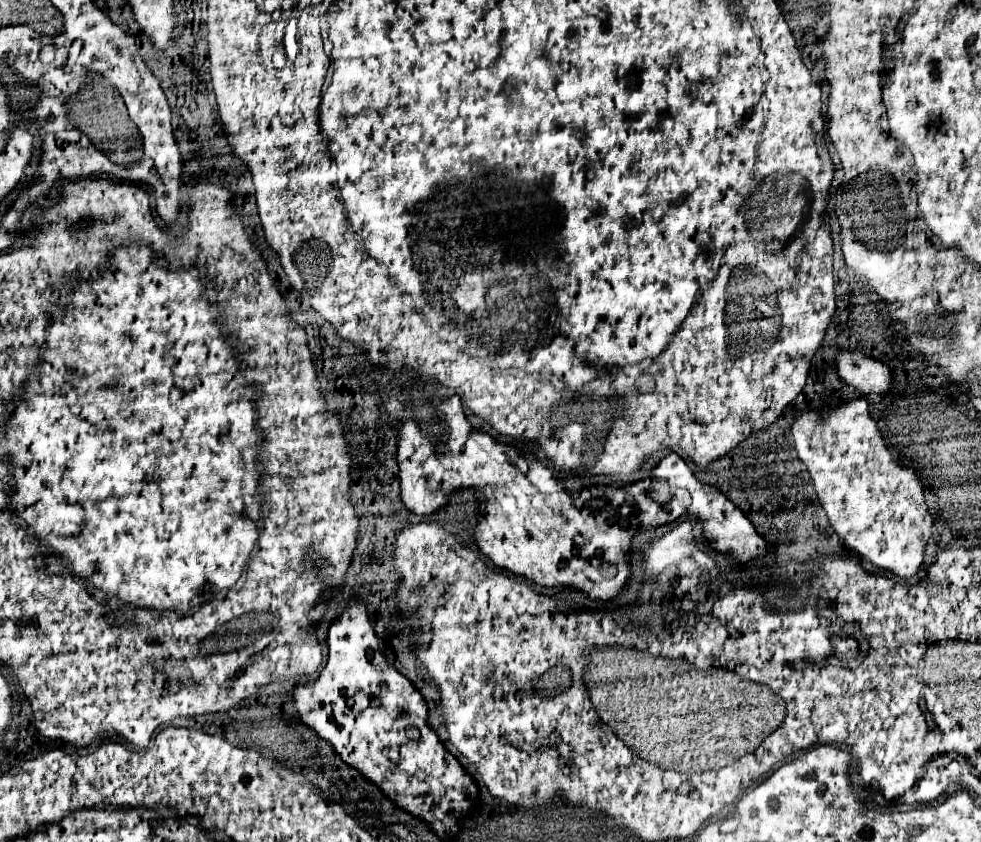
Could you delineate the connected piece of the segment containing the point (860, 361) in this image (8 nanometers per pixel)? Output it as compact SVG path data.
M839 351L837 369L841 379L863 395L887 395L893 389L891 369L877 359L863 355L861 351Z

